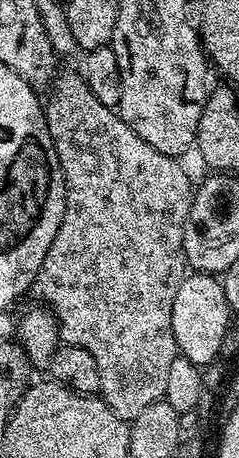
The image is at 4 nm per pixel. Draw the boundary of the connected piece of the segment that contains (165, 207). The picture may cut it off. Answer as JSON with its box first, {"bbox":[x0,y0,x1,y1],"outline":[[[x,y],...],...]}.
{"bbox":[33,70,193,420],"outline":[[[78,70],[63,71],[56,74],[50,88],[51,96],[45,99],[45,114],[49,137],[53,141],[53,149],[57,153],[57,161],[61,165],[61,173],[67,190],[65,213],[61,217],[61,225],[57,229],[57,237],[53,237],[53,245],[49,245],[49,253],[45,253],[45,261],[41,261],[39,272],[35,274],[33,295],[44,308],[54,315],[59,328],[59,338],[68,347],[89,349],[93,353],[93,361],[97,361],[97,370],[101,373],[99,395],[117,413],[117,417],[129,420],[137,416],[141,409],[160,402],[165,396],[165,385],[169,382],[169,365],[177,358],[177,348],[173,337],[173,297],[177,297],[177,289],[181,289],[181,281],[188,274],[185,253],[182,251],[182,235],[185,233],[186,218],[189,217],[193,182],[187,176],[180,160],[173,155],[166,155],[153,145],[141,141],[129,125],[125,125],[118,110],[101,105],[97,97],[93,97],[93,89],[83,80]]]}

